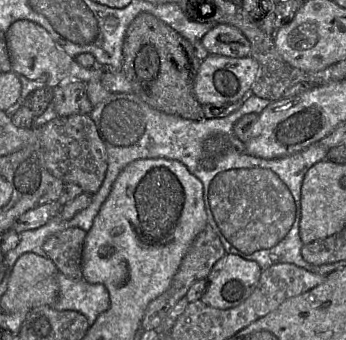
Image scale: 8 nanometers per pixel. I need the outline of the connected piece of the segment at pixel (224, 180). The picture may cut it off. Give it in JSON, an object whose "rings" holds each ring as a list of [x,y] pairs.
{"rings":[[[128,93],[109,94],[108,97],[104,101],[102,101],[99,105],[94,107],[92,112],[89,114],[90,117],[95,122],[98,133],[106,146],[107,155],[108,155],[107,173],[106,173],[106,176],[105,176],[105,179],[103,181],[101,188],[96,194],[93,195],[91,204],[86,209],[77,213],[76,218],[67,221],[68,228],[76,227],[76,228],[81,228],[85,230],[87,233],[89,232],[89,230],[91,229],[94,223],[95,217],[98,215],[101,207],[107,200],[112,190],[114,182],[116,181],[119,174],[123,171],[123,169],[130,163],[139,159],[155,159],[155,158],[174,159],[183,163],[189,169],[189,171],[192,174],[194,174],[202,182],[203,197],[204,197],[205,209],[208,216],[208,224],[213,228],[213,230],[220,237],[227,254],[237,254],[244,259],[254,260],[260,265],[260,267],[263,270],[277,263],[292,263],[310,272],[313,272],[314,264],[307,262],[302,256],[302,247],[304,243],[302,242],[301,237],[300,237],[300,220],[301,220],[301,214],[302,214],[301,188],[302,188],[302,182],[303,182],[306,172],[309,170],[309,168],[311,168],[317,162],[327,159],[327,153],[329,149],[326,149],[320,143],[314,143],[306,147],[302,151],[299,151],[297,153],[294,153],[288,156],[284,156],[281,158],[276,158],[276,159],[263,159],[263,158],[255,157],[248,154],[245,150],[245,143],[241,141],[239,138],[237,138],[236,135],[234,134],[234,125],[240,118],[242,118],[246,114],[256,113],[259,115],[264,110],[264,108],[266,108],[270,103],[271,101],[268,99],[260,98],[254,94],[249,94],[245,102],[242,104],[242,106],[238,110],[236,110],[235,112],[225,117],[210,118],[210,119],[204,118],[203,120],[191,120],[191,119],[186,119],[186,118],[182,118],[178,116],[168,115],[166,113],[158,111],[152,108],[151,106],[149,106],[148,104],[146,104],[135,94],[128,94]]]}

